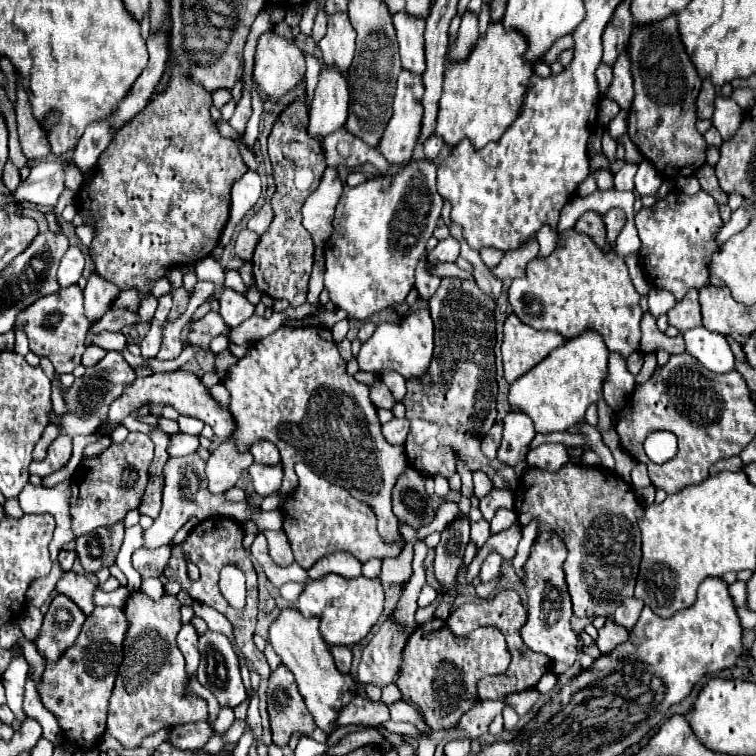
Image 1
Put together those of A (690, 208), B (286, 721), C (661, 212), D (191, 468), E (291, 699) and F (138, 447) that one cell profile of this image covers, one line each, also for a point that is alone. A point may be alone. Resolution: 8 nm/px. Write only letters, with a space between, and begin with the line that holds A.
A C
B E
D
F

